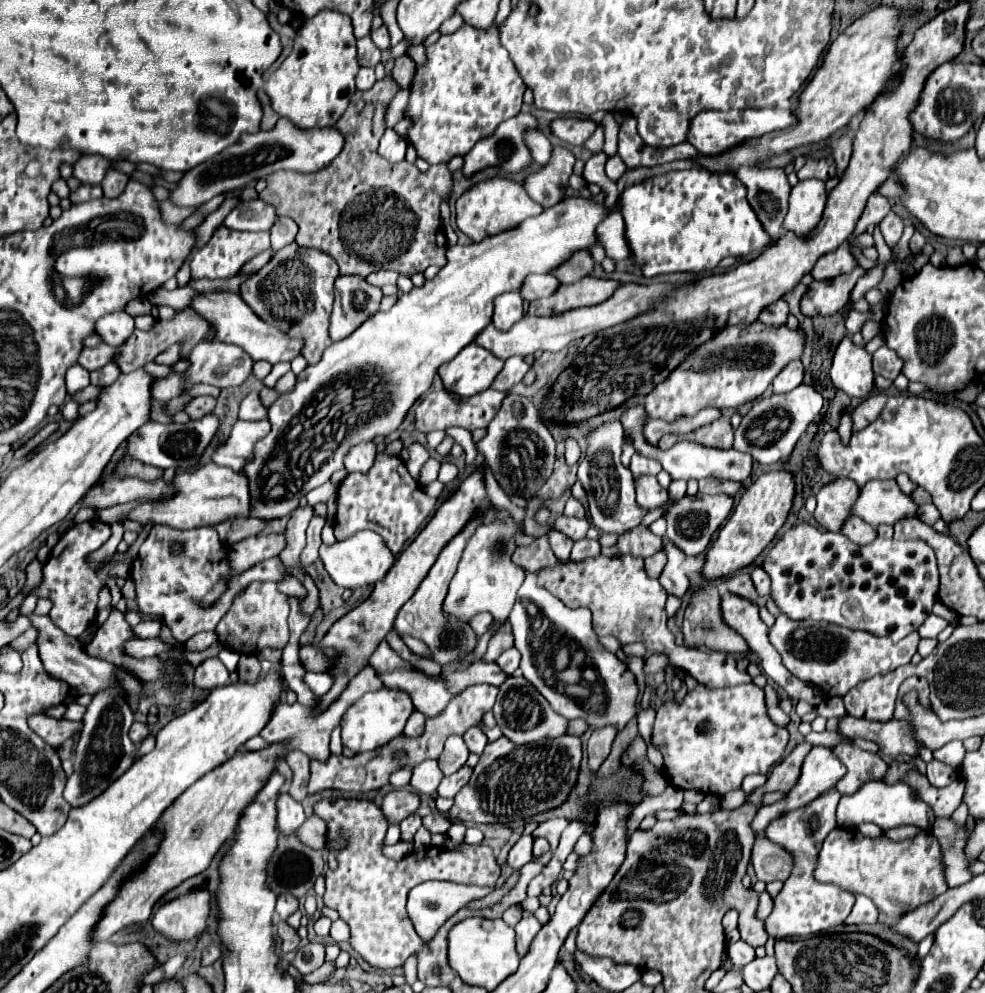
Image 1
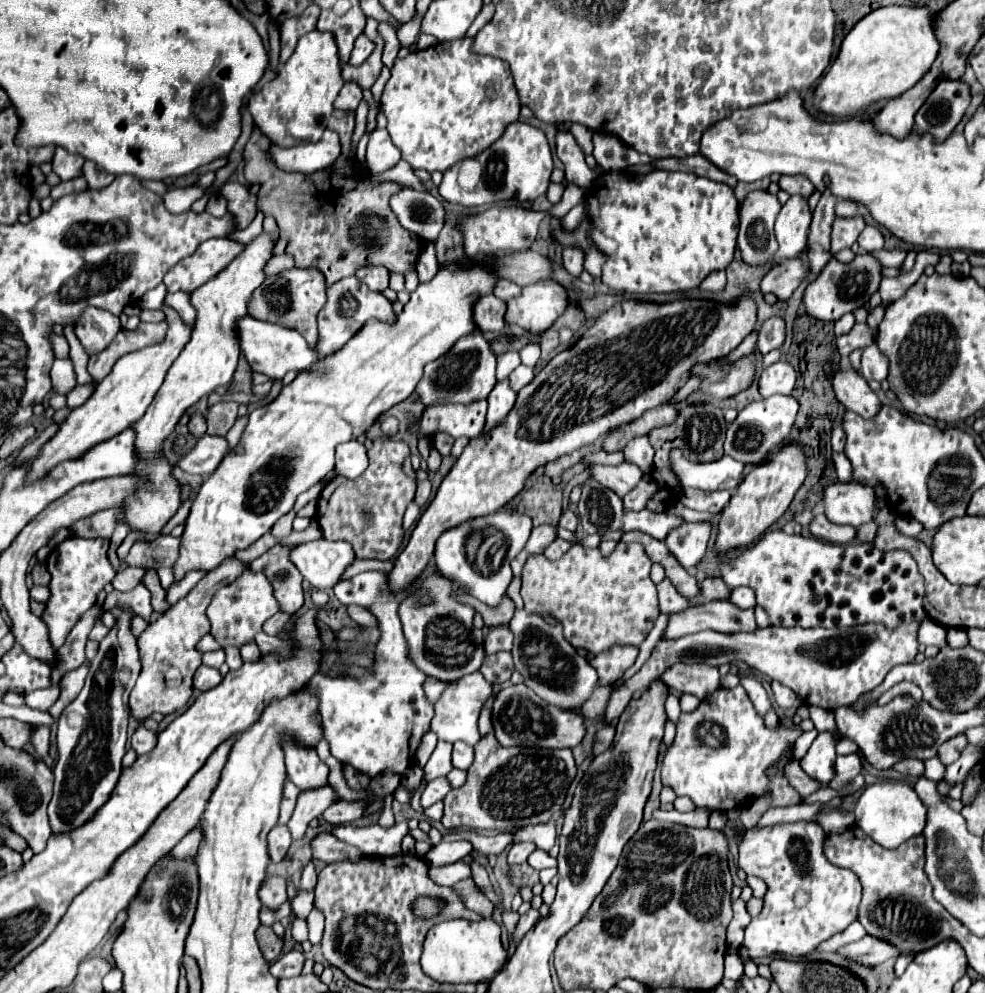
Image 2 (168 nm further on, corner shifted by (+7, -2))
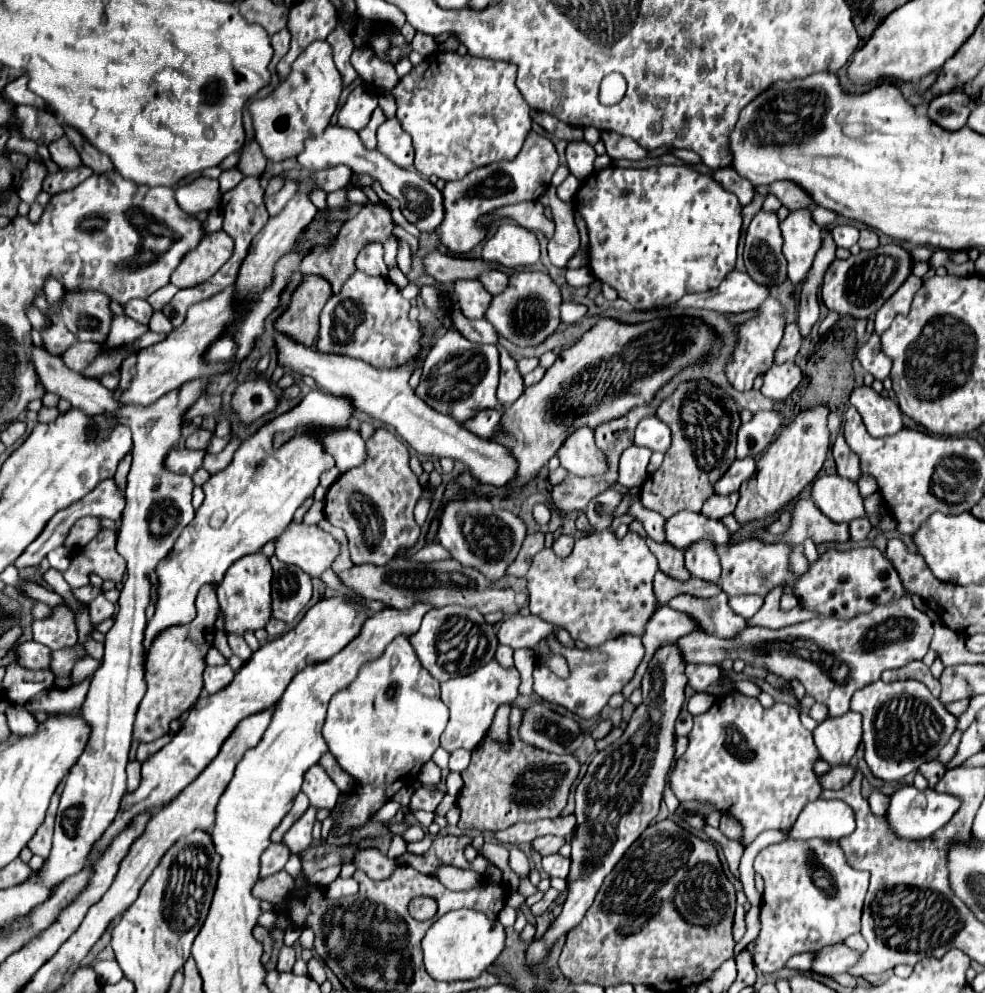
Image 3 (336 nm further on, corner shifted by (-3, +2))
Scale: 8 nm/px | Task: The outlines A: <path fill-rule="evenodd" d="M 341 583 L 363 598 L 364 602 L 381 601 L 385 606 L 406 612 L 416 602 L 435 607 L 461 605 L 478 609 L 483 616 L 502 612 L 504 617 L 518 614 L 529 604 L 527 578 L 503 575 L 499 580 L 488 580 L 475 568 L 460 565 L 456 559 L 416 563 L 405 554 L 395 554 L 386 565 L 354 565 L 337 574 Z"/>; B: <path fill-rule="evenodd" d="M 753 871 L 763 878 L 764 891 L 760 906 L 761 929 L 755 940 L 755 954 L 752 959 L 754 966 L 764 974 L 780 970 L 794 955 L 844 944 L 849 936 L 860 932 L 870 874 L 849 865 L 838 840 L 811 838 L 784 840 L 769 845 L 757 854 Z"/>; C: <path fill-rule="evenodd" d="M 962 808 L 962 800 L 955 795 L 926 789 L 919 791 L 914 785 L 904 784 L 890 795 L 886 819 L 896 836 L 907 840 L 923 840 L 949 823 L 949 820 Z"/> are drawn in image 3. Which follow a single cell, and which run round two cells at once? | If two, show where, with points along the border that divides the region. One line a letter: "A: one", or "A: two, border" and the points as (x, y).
A: one
B: one
C: one

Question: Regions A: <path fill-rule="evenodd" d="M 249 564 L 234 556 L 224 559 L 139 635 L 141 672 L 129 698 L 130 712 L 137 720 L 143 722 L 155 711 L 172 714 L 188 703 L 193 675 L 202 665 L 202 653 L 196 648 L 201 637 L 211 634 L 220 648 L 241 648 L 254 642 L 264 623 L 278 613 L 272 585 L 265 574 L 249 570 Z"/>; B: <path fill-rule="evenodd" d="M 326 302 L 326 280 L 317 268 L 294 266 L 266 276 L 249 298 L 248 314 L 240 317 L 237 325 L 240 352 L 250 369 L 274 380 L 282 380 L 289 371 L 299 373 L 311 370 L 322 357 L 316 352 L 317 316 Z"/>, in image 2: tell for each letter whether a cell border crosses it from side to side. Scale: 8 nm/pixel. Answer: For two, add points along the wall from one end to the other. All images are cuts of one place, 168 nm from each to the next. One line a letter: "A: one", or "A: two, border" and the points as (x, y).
A: two, border (248, 570), (213, 594), (205, 610), (210, 633)
B: two, border (247, 314), (259, 320), (277, 323), (285, 327), (293, 327), (315, 350)

